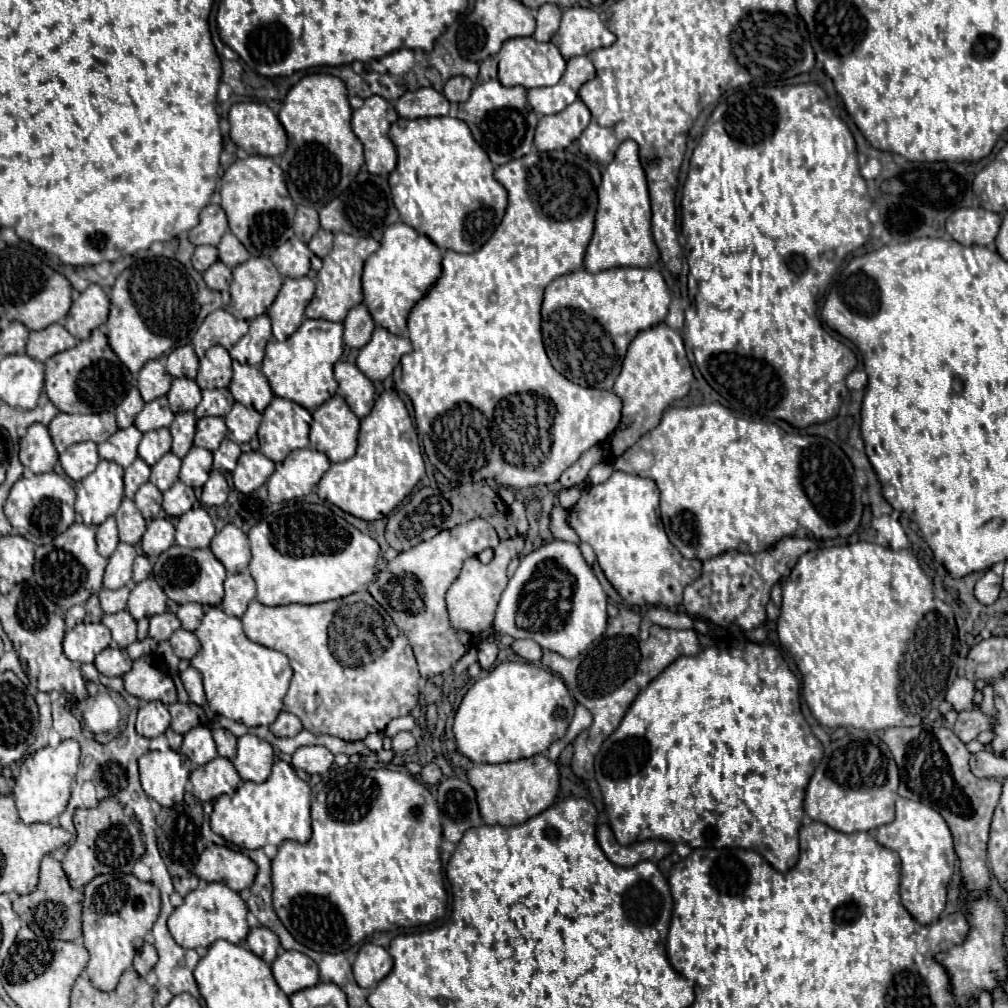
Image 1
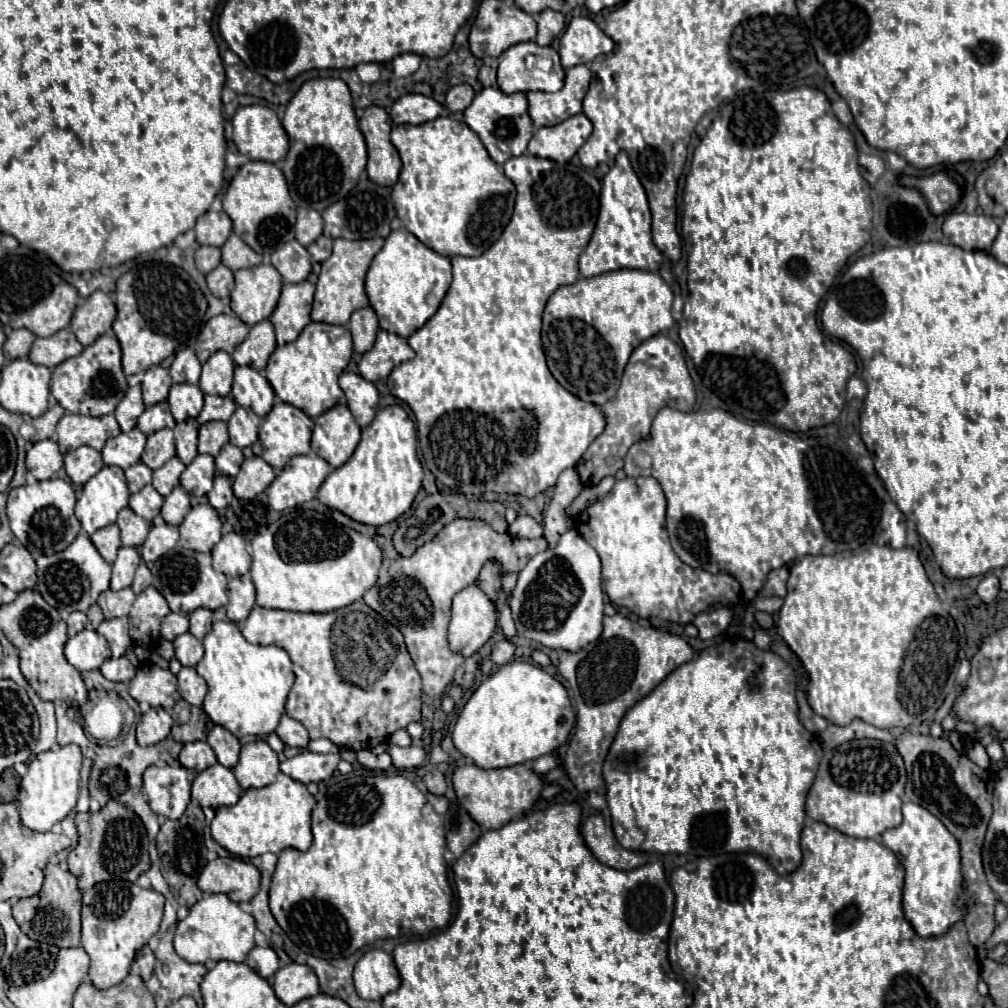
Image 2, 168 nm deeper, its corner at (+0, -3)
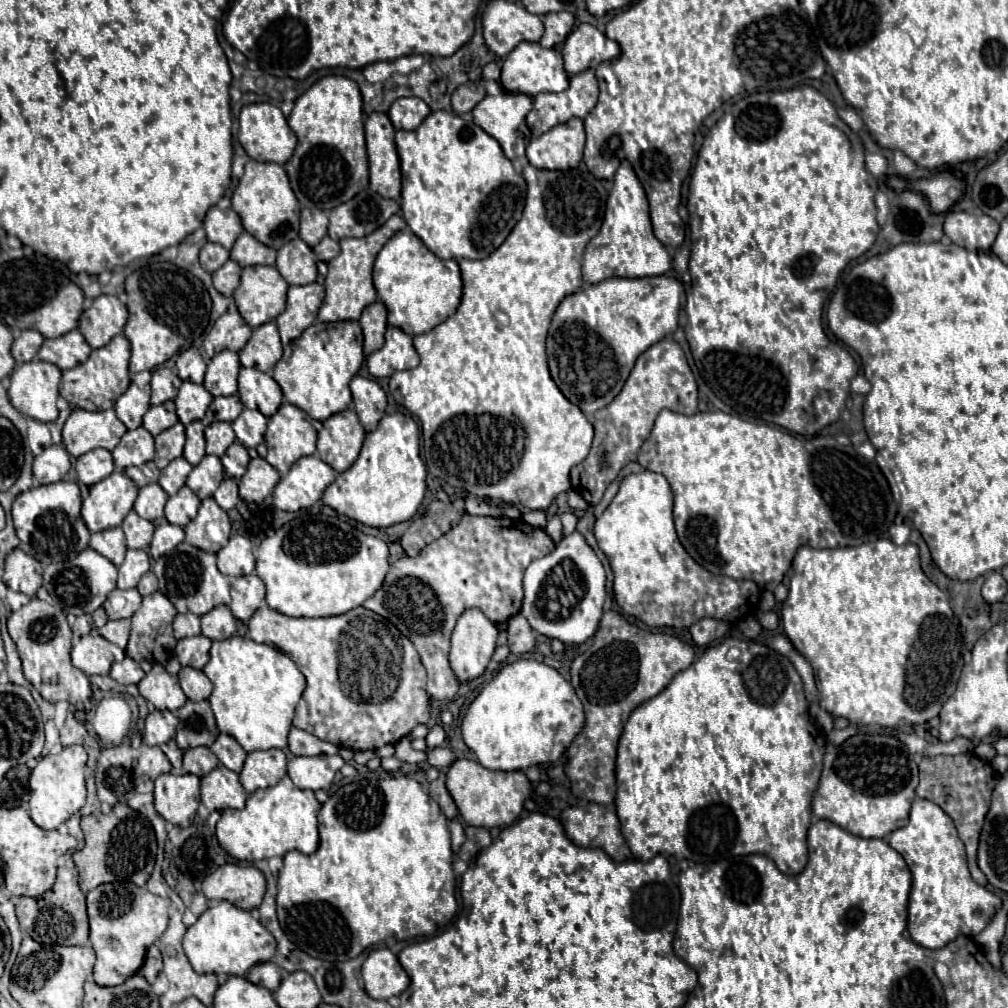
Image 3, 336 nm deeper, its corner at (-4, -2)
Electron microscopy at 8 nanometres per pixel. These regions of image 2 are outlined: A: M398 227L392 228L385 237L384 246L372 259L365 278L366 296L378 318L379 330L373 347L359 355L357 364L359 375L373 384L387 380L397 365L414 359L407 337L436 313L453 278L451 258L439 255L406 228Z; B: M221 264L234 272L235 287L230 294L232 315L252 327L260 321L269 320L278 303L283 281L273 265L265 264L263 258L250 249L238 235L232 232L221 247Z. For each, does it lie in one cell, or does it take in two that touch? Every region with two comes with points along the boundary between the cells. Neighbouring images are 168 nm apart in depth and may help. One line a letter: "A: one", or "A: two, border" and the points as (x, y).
A: two, border (379, 330), (387, 330), (406, 338)
B: two, border (263, 263), (238, 268), (234, 272)

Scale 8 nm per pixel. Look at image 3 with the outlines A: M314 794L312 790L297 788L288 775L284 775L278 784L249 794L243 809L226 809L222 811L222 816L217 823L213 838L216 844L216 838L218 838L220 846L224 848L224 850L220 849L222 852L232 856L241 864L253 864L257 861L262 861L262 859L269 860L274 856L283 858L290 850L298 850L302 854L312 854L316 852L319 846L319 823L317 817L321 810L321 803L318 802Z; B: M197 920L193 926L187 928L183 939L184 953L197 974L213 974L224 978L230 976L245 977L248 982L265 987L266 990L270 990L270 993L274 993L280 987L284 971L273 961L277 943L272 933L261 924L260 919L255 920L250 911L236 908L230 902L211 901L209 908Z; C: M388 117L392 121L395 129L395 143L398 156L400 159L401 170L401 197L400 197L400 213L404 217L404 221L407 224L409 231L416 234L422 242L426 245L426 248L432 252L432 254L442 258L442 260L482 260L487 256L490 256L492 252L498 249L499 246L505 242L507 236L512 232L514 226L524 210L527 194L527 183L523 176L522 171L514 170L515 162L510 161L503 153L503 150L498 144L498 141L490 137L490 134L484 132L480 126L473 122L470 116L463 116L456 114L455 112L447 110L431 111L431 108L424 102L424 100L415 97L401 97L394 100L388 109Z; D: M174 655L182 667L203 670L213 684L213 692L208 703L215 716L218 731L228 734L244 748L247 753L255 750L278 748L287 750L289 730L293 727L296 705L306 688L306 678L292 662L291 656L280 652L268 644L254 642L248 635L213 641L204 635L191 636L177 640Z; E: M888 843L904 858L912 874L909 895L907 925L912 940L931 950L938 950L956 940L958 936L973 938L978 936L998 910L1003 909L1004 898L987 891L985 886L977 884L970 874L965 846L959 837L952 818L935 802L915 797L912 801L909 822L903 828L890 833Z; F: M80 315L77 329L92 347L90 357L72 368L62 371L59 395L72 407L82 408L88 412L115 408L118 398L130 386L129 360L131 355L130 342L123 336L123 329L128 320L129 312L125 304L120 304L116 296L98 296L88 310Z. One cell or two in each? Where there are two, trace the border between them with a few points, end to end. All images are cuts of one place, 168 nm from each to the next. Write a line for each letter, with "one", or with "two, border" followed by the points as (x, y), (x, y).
A: one
B: two, border (272, 961), (257, 963), (245, 976)
C: two, border (430, 110), (413, 129), (397, 129), (395, 131)
D: two, border (213, 641), (209, 649), (209, 659), (203, 666), (203, 669)
E: one
F: two, border (122, 333), (114, 335), (104, 345), (93, 349)

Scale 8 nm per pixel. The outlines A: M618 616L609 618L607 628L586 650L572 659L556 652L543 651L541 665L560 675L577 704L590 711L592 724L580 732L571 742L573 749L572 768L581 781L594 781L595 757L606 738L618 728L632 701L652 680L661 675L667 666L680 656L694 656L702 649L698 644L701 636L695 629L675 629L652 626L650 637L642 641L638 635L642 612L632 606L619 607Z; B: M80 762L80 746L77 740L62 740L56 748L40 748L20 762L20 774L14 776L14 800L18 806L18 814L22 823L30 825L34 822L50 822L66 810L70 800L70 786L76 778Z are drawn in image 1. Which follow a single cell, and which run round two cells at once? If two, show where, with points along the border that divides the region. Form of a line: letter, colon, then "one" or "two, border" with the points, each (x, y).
A: one
B: one

